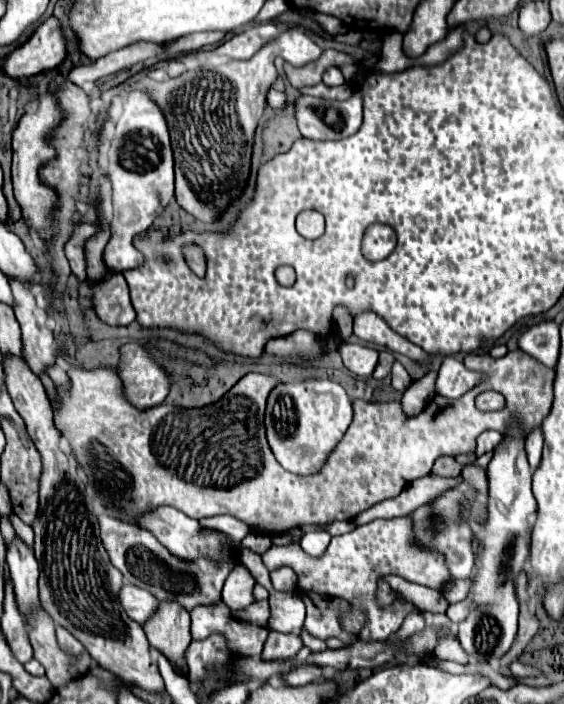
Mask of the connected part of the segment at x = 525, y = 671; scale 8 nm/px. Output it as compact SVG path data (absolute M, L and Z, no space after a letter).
M520 661L512 662L509 665L508 669L516 677L525 678L525 677L538 677L542 675L542 673L535 667L520 663Z

